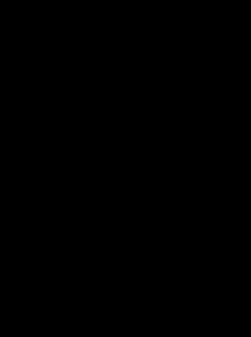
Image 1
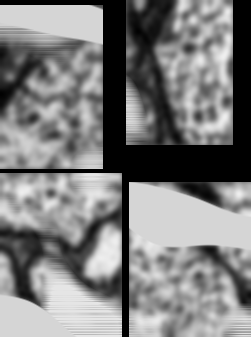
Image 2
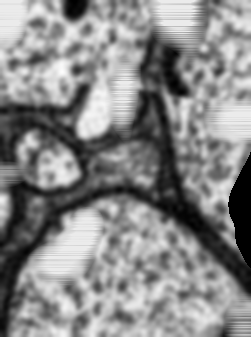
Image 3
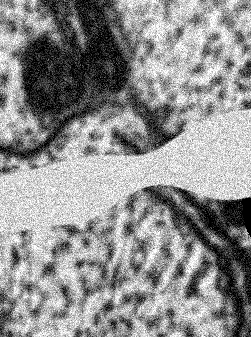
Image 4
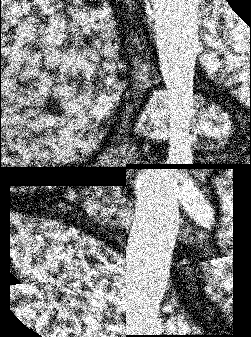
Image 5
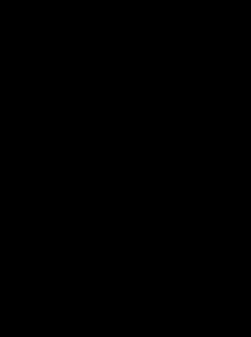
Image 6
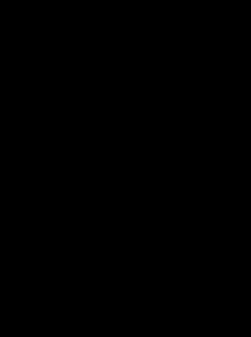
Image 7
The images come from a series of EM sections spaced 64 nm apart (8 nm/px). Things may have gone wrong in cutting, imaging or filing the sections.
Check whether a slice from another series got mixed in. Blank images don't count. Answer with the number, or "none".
4

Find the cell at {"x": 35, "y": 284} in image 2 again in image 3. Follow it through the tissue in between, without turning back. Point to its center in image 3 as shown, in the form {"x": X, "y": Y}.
{"x": 50, "y": 165}

